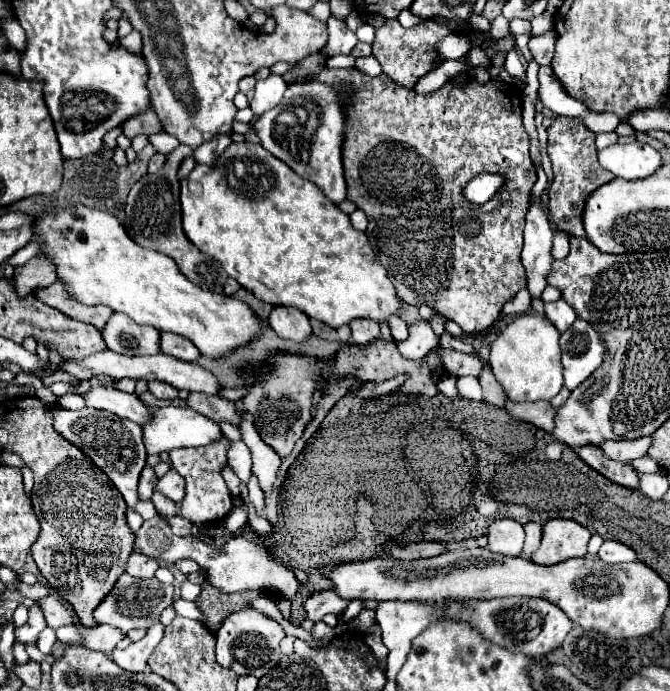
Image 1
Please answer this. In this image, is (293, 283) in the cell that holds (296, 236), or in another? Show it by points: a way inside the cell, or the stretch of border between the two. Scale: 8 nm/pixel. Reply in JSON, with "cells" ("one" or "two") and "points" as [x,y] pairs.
{"cells":"one","points":[[295,260]]}

